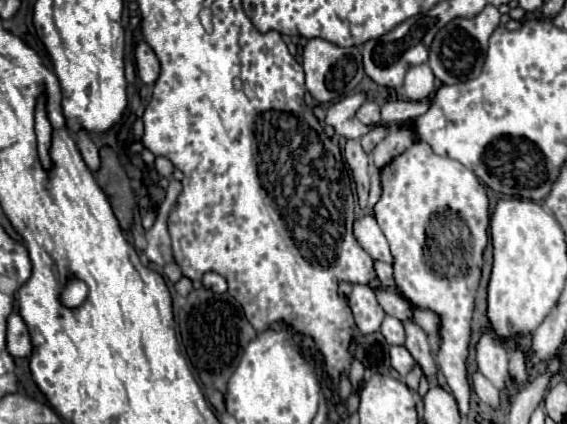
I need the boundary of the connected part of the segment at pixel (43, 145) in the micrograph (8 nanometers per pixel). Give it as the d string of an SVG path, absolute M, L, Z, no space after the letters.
M40 99L38 101L38 107L36 107L36 137L38 137L38 153L40 153L40 161L46 169L50 169L50 155L48 155L48 149L50 149L50 139L52 139L52 125L46 117L46 111L44 111L44 101Z

